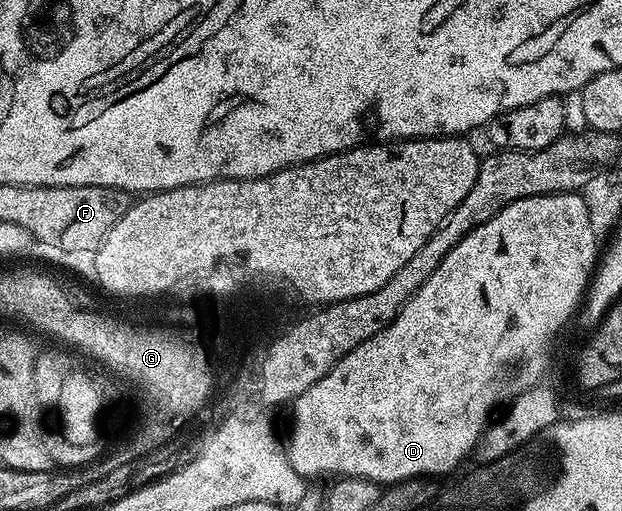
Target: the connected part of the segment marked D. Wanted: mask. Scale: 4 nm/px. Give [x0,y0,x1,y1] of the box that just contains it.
[286,192,598,487]

